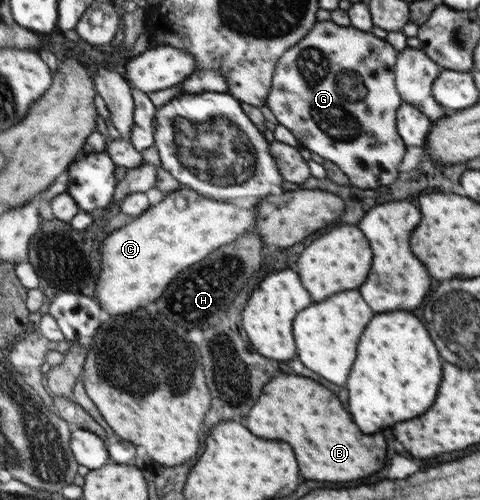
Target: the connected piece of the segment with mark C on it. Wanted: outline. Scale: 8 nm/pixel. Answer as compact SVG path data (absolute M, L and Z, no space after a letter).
M179 188L167 193L165 199L157 205L151 206L145 213L119 229L109 233L100 248L101 275L95 287L95 297L99 305L109 311L109 315L123 315L131 313L139 307L145 307L149 301L161 297L165 287L181 275L184 269L204 260L222 245L237 239L242 233L255 231L256 205L249 209L236 207L225 201L208 198L195 190Z

